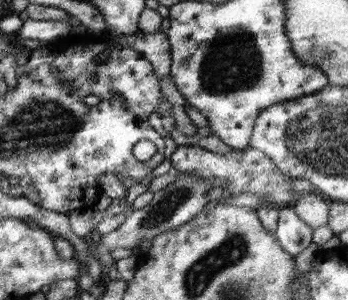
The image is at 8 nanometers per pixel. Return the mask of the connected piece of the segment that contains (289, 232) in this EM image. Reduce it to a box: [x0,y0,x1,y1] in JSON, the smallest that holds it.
[274,206,314,254]

